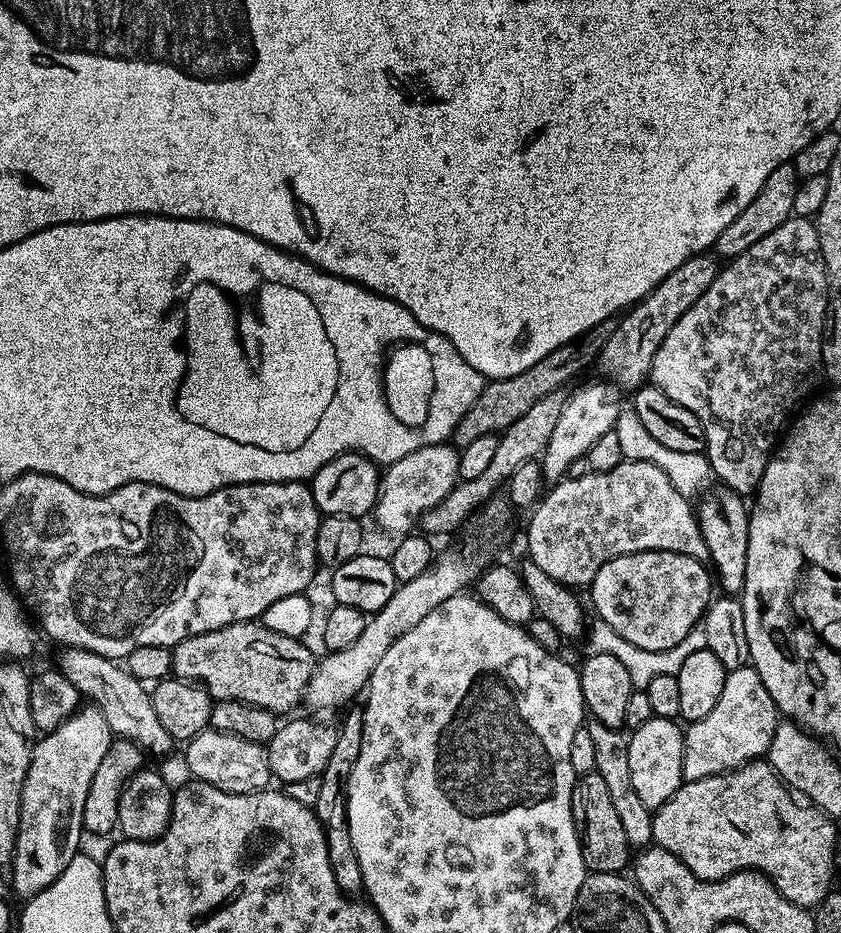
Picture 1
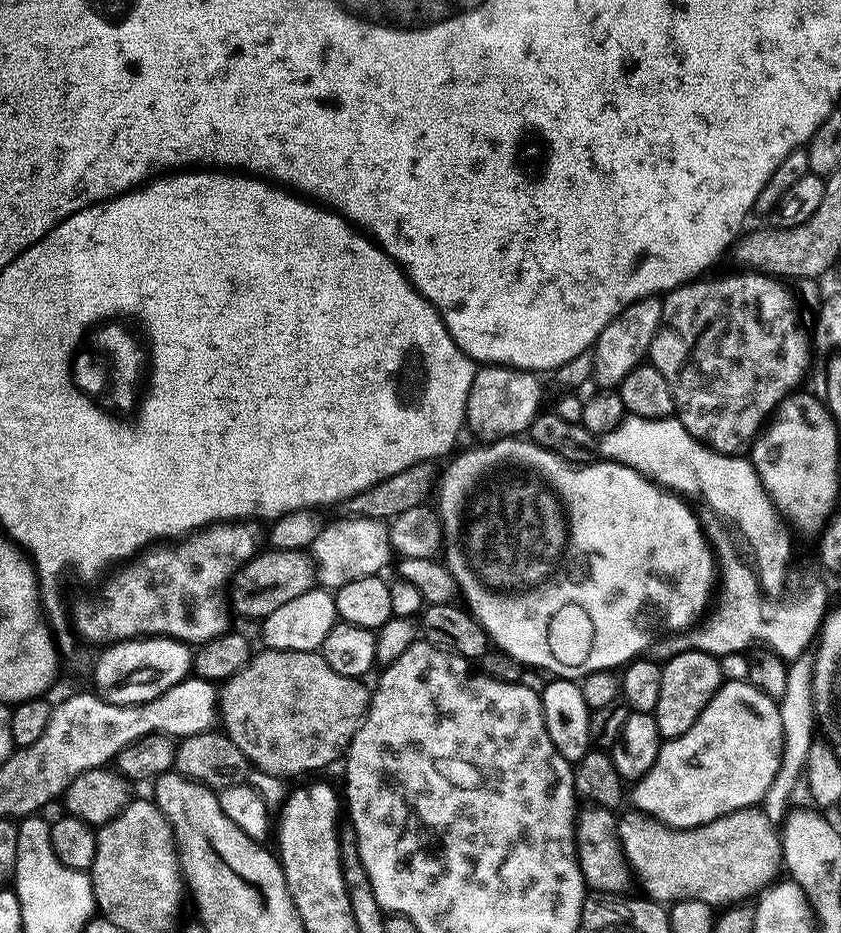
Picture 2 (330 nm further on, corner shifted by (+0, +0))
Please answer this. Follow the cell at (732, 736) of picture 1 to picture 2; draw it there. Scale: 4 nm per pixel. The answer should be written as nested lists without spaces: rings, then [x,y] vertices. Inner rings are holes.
[[[729,680],[710,698],[706,710],[698,714],[698,722],[686,734],[664,740],[660,753],[641,780],[635,781],[630,792],[635,811],[652,817],[670,828],[697,828],[718,818],[759,805],[770,790],[770,782],[780,769],[784,757],[782,718],[777,701],[760,692],[748,680]]]

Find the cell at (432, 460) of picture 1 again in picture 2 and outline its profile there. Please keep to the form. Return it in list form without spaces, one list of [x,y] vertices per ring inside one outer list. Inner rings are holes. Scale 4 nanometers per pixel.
[[[360,517],[343,519],[334,524],[325,523],[310,549],[319,587],[325,590],[335,590],[352,580],[377,575],[392,557],[389,529],[383,521]]]

